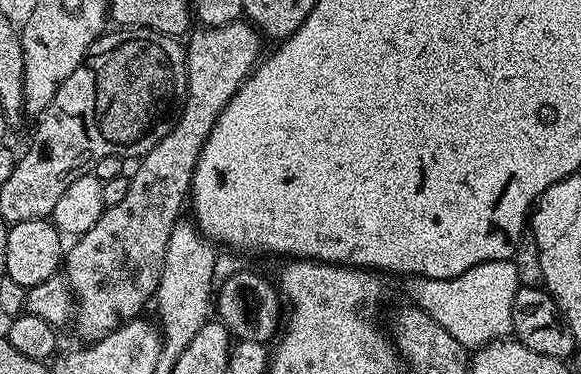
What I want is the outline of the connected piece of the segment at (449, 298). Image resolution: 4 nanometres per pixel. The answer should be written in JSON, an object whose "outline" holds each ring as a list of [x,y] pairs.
{"outline":[[[512,260],[485,261],[463,271],[463,275],[452,277],[450,281],[420,275],[414,276],[412,281],[412,304],[431,315],[431,319],[435,319],[443,331],[451,331],[461,345],[490,345],[492,341],[500,341],[512,334],[513,304],[519,288],[517,266]]]}

